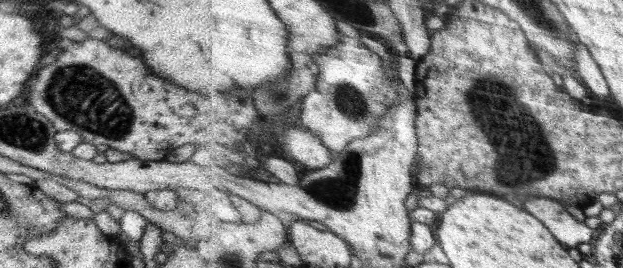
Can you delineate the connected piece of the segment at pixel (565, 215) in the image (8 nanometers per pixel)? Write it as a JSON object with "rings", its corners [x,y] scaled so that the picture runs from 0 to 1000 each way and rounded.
{"rings":[[[852,743],[843,757],[846,787],[856,787],[910,922],[929,922],[933,907],[949,907],[955,884],[955,854],[950,854],[936,825],[929,825],[910,787],[907,765],[900,765],[891,743]]]}

